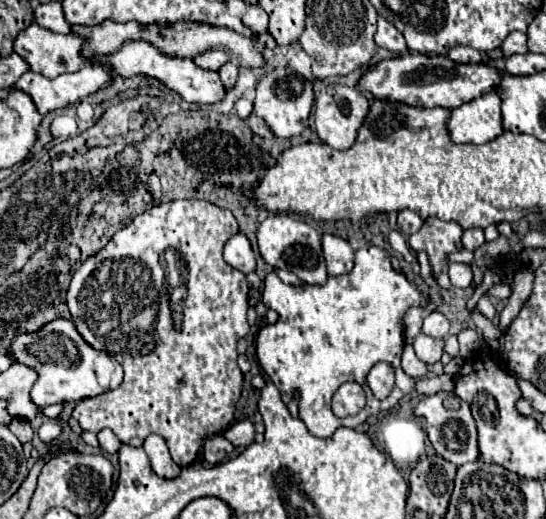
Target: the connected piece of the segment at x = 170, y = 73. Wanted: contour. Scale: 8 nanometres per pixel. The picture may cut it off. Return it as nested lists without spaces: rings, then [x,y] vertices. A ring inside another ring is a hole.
[[[136,40],[136,42],[126,42],[116,54],[108,54],[108,56],[98,56],[90,62],[100,62],[100,64],[108,64],[112,66],[120,76],[152,76],[158,78],[160,82],[164,82],[170,90],[176,90],[186,102],[194,102],[194,104],[214,104],[220,102],[224,98],[224,94],[228,92],[224,88],[224,84],[220,82],[220,74],[218,72],[208,72],[208,70],[200,70],[192,60],[186,58],[170,58],[160,54],[154,46],[150,46],[148,42]]]

